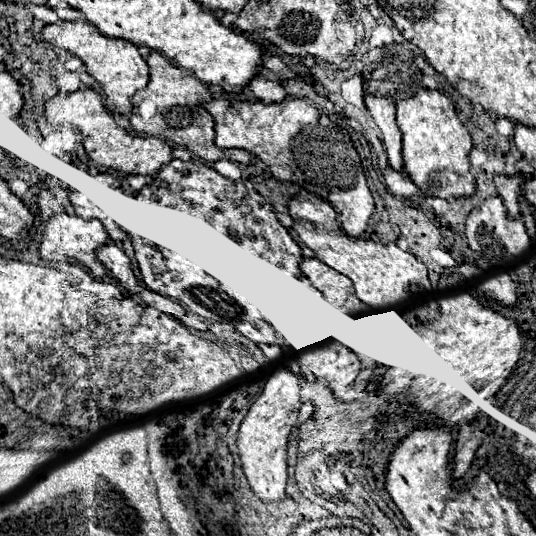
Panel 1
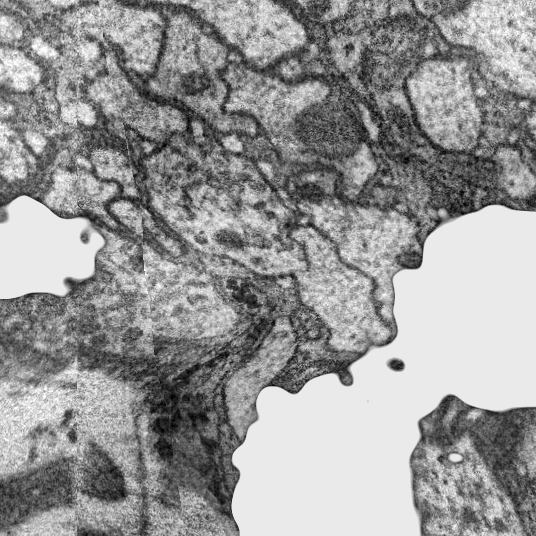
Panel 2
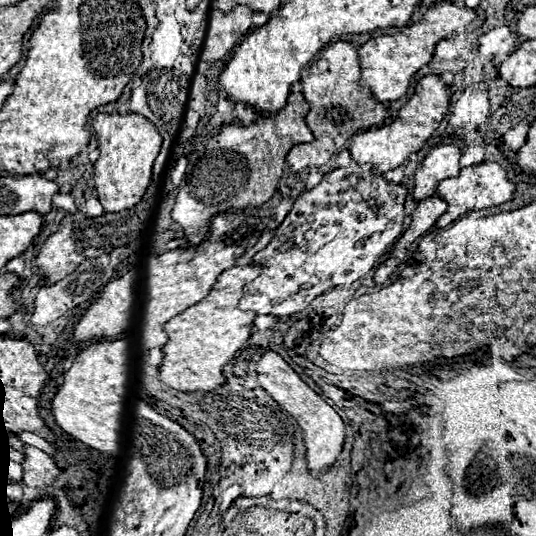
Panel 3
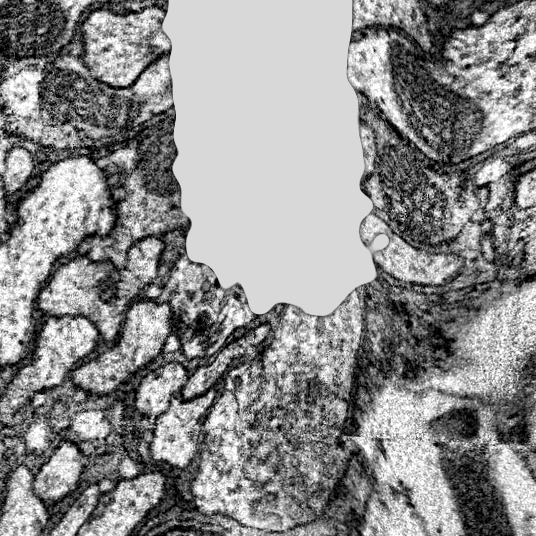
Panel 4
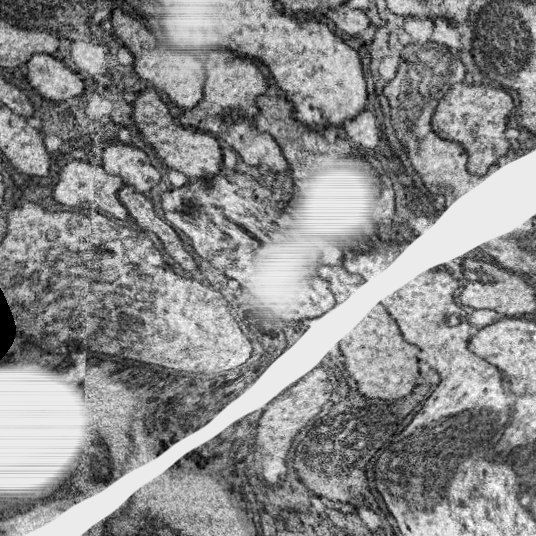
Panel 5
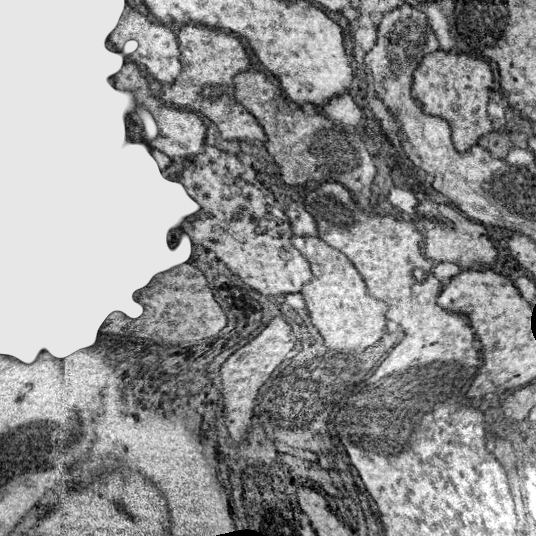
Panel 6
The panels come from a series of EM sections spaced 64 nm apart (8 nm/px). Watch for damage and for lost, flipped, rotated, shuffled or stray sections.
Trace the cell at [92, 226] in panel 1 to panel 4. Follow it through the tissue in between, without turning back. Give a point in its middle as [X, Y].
[176, 436]

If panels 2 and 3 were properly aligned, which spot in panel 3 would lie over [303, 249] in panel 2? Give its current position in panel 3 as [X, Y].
[247, 287]

